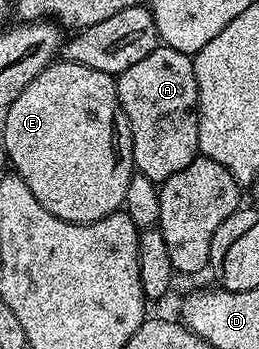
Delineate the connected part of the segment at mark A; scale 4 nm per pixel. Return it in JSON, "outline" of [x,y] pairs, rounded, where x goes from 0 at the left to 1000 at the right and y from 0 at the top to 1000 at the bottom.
{"outline":[[[610,129],[556,172],[452,215],[456,284],[510,378],[521,490],[614,527],[768,450],[764,244],[749,169],[660,132]]]}

